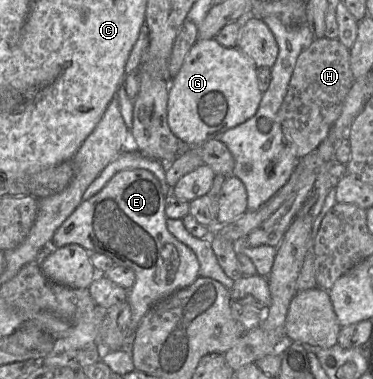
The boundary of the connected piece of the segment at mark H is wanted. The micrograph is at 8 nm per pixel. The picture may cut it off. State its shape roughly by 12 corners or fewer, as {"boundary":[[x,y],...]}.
{"boundary":[[337,38],[297,58],[278,111],[302,158],[327,136],[355,78]]}

